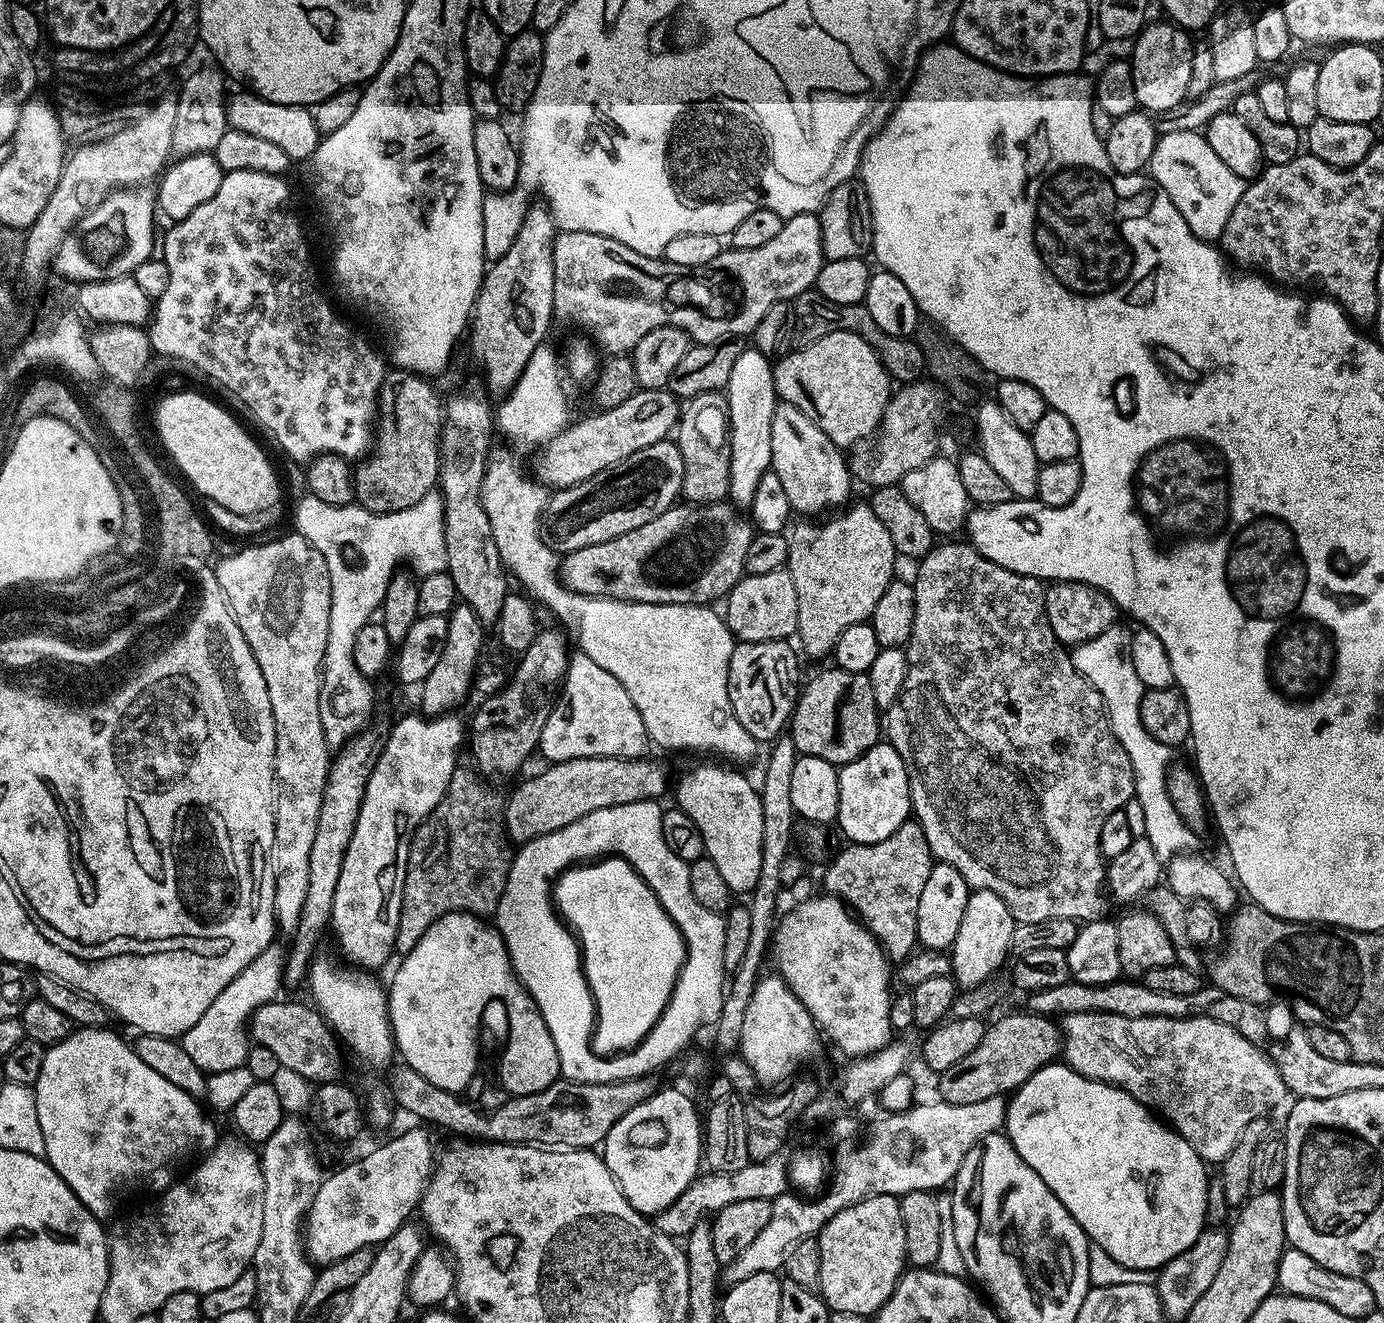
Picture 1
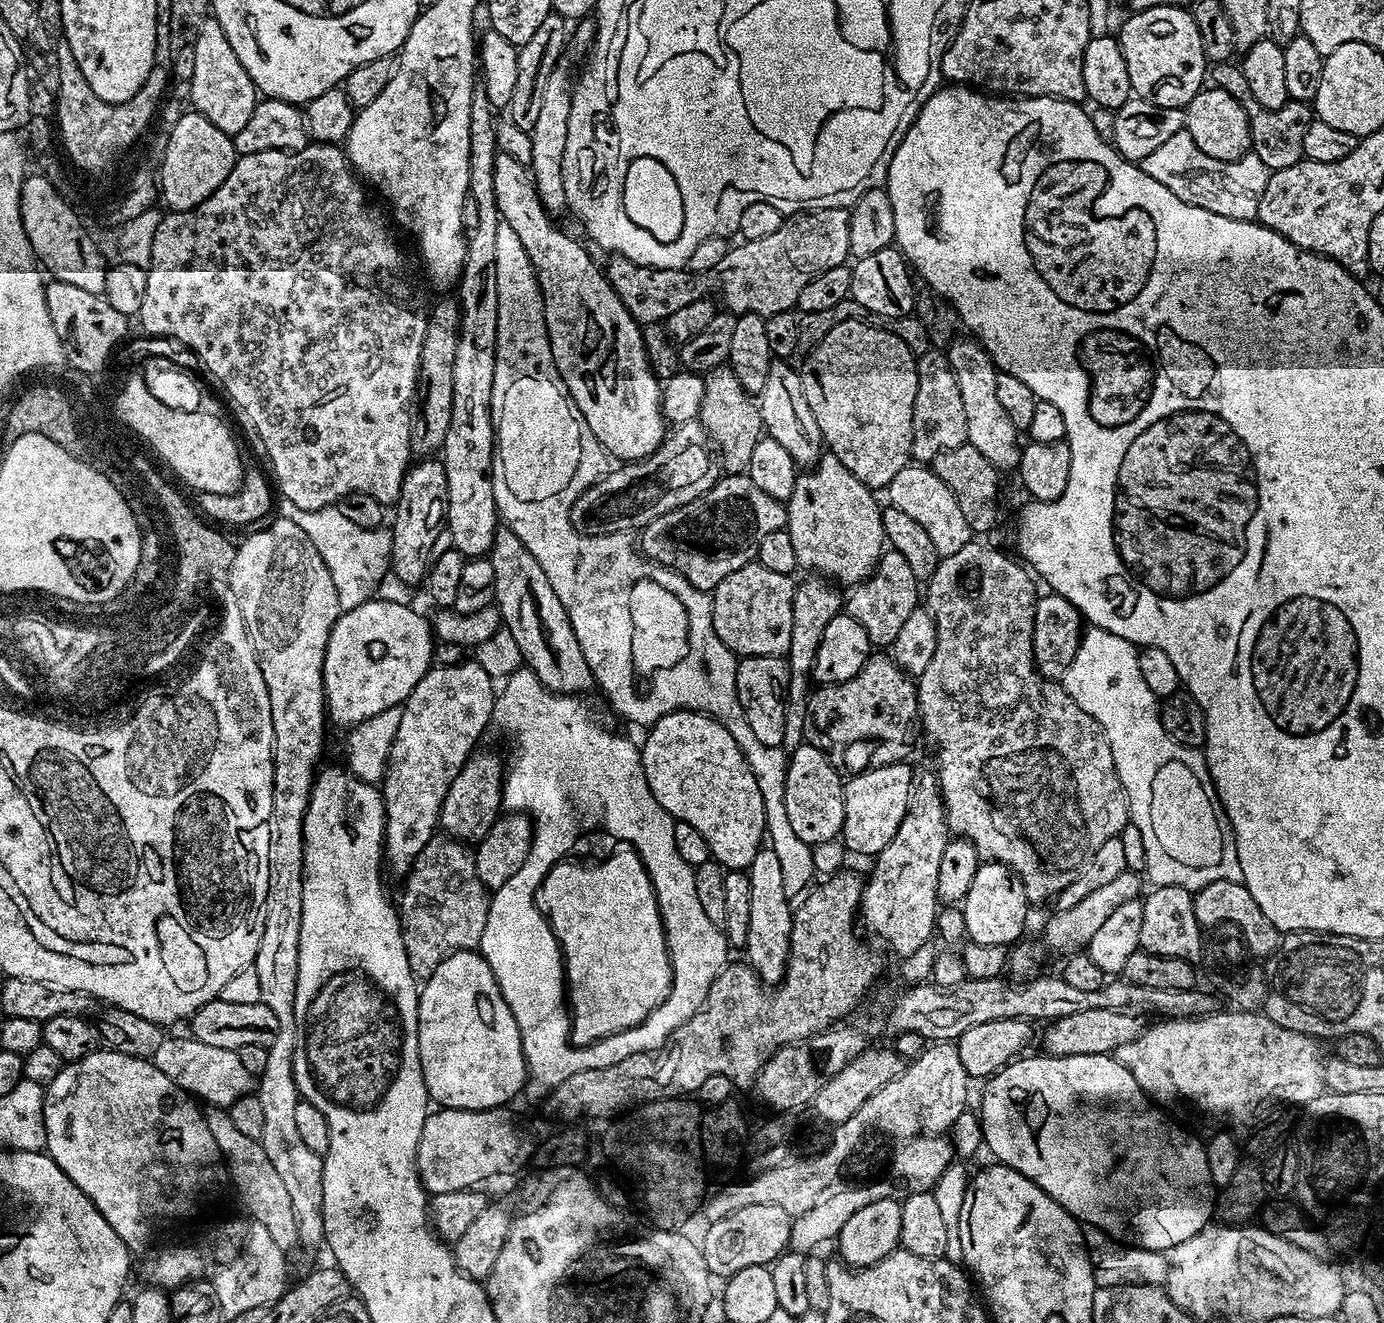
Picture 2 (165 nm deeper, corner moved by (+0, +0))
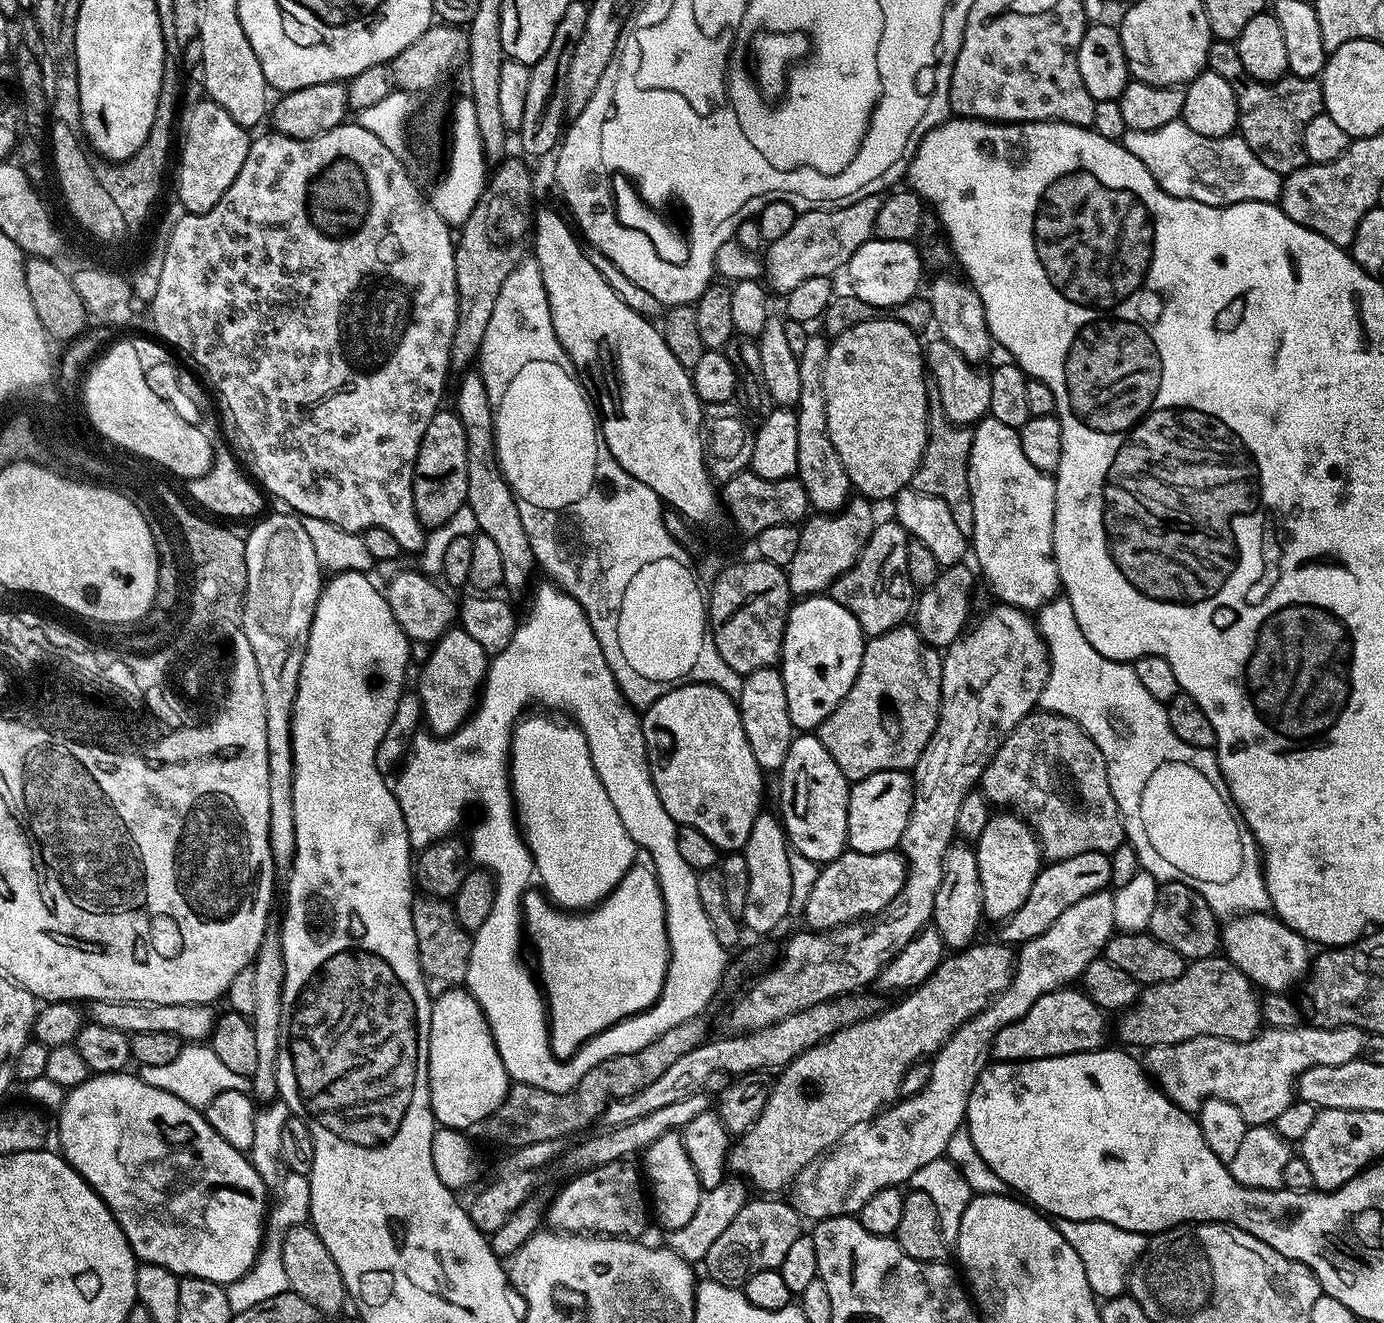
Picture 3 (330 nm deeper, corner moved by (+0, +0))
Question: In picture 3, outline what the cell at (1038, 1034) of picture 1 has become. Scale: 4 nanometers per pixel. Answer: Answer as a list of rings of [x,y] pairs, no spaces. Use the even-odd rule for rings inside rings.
[[[1217,954],[1191,961],[1174,982],[1147,985],[1136,1003],[1119,1013],[1117,1020],[1120,1021],[1117,1024],[1115,1021],[1114,1036],[1116,1032],[1121,1040],[1119,1043],[1133,1049],[1147,1050],[1159,1044],[1177,1044],[1199,1036],[1244,1042],[1261,1031],[1261,997],[1234,962]]]

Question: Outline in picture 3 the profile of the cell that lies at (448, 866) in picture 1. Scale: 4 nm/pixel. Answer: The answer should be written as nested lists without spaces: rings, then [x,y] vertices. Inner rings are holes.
[[[420,898],[412,905],[412,921],[418,946],[420,969],[429,996],[441,996],[446,990],[459,988],[464,984],[470,962],[473,937],[458,922],[451,903],[431,898]]]

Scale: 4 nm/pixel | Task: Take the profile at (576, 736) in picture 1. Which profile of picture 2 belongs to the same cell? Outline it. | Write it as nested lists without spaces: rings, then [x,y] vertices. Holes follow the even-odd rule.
[[[497,527],[492,543],[490,559],[494,566],[494,604],[500,609],[503,627],[514,636],[521,650],[523,663],[542,682],[544,688],[565,694],[588,694],[594,681],[590,666],[586,666],[586,654],[578,646],[578,634],[570,626],[566,606],[554,594],[546,570],[538,566],[538,558],[526,550],[526,546],[514,530]]]

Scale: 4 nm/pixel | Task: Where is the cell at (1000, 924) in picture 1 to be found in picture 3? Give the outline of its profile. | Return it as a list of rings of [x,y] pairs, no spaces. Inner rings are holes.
[[[1001,811],[1001,816],[993,815],[989,819],[986,830],[974,842],[978,858],[978,878],[982,894],[983,915],[995,922],[1003,922],[1026,902],[1026,894],[1030,894],[1030,886],[1034,886],[1034,878],[1042,867],[1040,842],[1031,826],[1019,815],[1011,811]]]

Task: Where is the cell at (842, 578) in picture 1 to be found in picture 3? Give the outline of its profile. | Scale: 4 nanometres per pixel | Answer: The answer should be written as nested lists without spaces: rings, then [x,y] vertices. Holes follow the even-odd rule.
[[[810,334],[806,338],[806,347],[799,356],[798,379],[802,387],[798,389],[798,402],[794,408],[798,418],[798,470],[796,476],[806,490],[809,505],[817,513],[838,513],[850,499],[850,485],[846,470],[838,458],[838,450],[834,450],[834,442],[830,442],[830,430],[826,426],[826,390],[822,386],[822,374],[826,366],[829,341],[823,335],[820,336]]]

